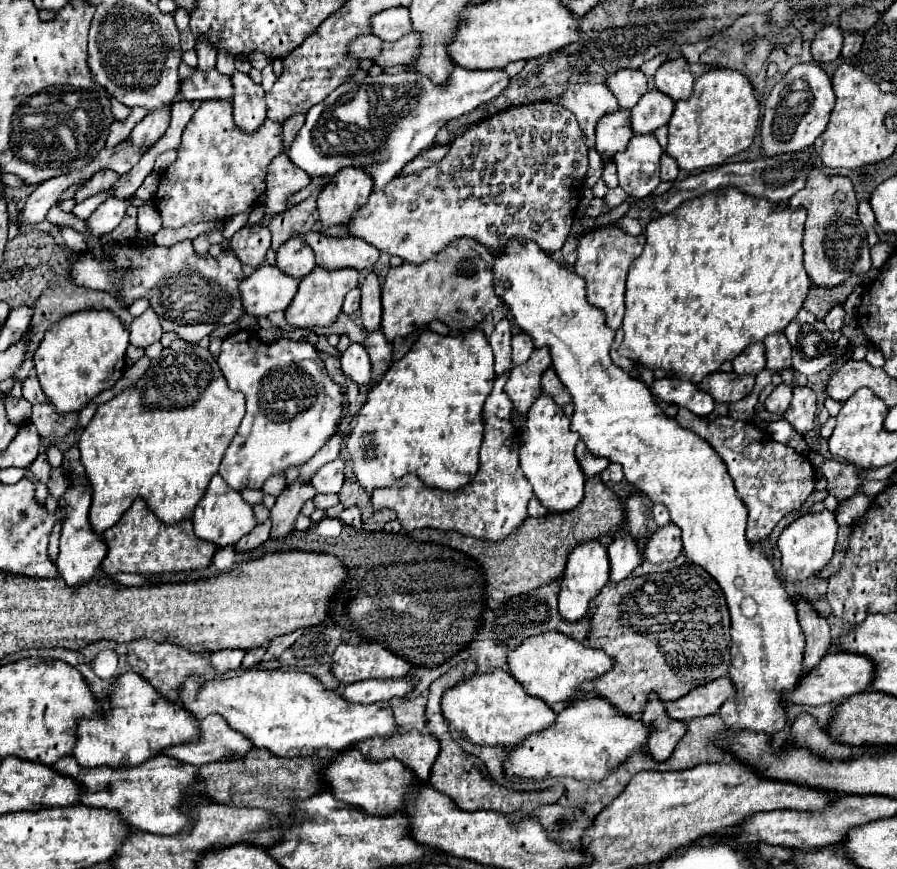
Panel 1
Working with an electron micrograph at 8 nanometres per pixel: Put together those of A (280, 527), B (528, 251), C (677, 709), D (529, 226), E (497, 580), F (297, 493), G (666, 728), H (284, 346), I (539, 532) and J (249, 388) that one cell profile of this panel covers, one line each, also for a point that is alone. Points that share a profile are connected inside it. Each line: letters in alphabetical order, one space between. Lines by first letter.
A F
B
C
D
E I
G
H J

